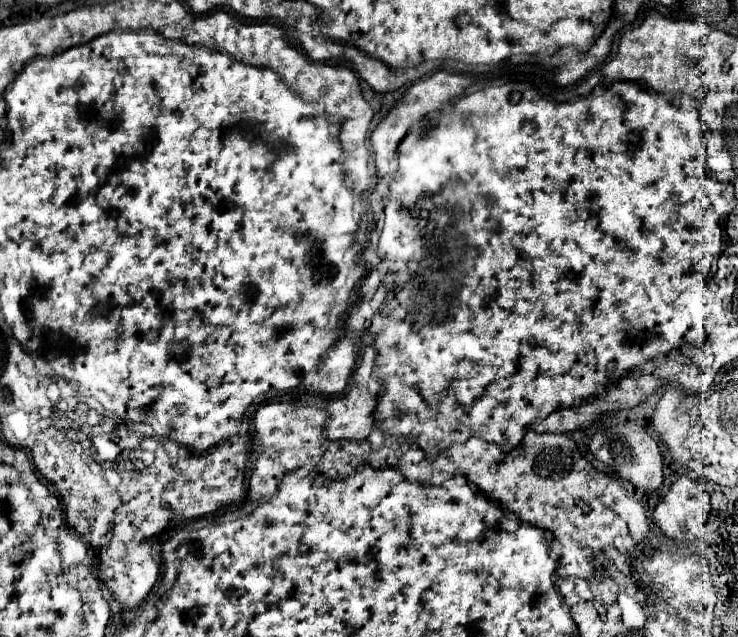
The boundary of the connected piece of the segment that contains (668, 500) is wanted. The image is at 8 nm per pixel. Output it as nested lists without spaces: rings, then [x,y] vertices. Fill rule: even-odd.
[[[679,476],[671,490],[663,496],[663,502],[657,504],[655,512],[653,512],[653,520],[655,524],[661,528],[661,532],[677,542],[691,542],[699,536],[699,530],[705,526],[707,518],[709,518],[709,494],[703,492],[703,488],[699,486],[699,482],[687,478],[687,476]]]

